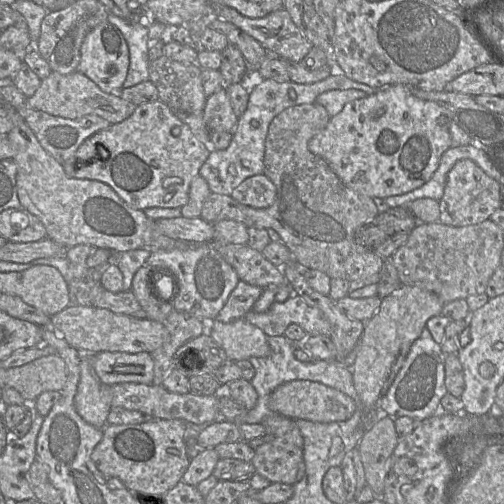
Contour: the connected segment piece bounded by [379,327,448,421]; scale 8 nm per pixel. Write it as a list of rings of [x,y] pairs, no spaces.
[[[425,327],[417,338],[384,397],[379,401],[382,414],[392,418],[408,416],[414,421],[429,418],[440,411],[440,400],[448,392],[445,387],[445,355]]]

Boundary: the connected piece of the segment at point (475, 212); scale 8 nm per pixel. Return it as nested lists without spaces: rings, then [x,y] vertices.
[[[458,161],[448,173],[443,197],[439,200],[439,222],[449,226],[468,226],[489,219],[502,203],[501,186],[499,181],[487,175],[474,161]]]

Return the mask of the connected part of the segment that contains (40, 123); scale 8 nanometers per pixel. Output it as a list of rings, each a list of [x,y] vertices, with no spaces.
[[[29,107],[22,112],[26,124],[40,145],[62,164],[75,154],[87,138],[111,125],[96,115],[68,119]]]

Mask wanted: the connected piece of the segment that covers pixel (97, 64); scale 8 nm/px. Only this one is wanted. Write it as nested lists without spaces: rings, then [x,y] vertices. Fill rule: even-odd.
[[[108,20],[95,26],[80,49],[78,71],[92,80],[103,92],[117,93],[123,88],[129,67],[129,49],[120,30]]]

